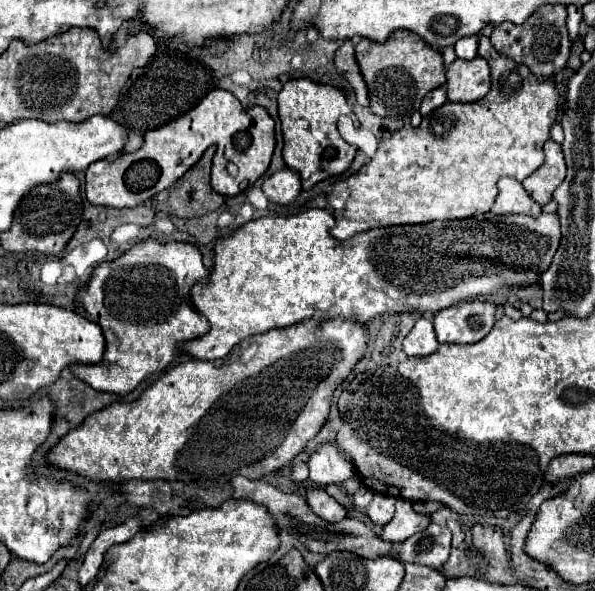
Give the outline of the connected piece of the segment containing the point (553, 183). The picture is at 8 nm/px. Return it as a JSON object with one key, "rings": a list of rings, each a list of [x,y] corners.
{"rings":[[[547,140],[543,150],[545,150],[545,164],[523,180],[523,188],[527,190],[527,194],[541,206],[551,200],[553,190],[565,178],[565,160],[561,146],[555,140]]]}

